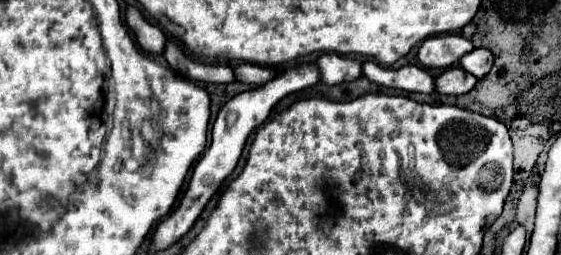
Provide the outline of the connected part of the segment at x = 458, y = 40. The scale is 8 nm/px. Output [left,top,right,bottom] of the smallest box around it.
[417,34,473,68]

